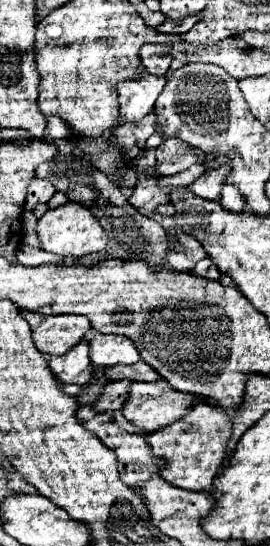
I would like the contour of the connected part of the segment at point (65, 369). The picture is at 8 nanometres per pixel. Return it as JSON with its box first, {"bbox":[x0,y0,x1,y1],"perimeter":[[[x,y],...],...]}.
{"bbox":[48,338,94,384],"perimeter":[[[88,338],[84,342],[78,342],[68,350],[68,354],[50,356],[48,366],[52,368],[54,376],[64,384],[88,384],[94,376],[94,366],[88,356]]]}

